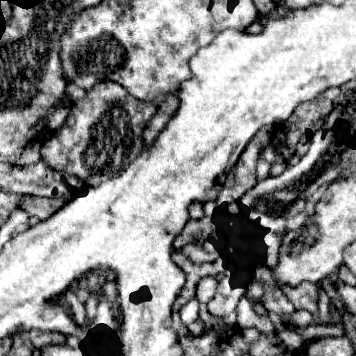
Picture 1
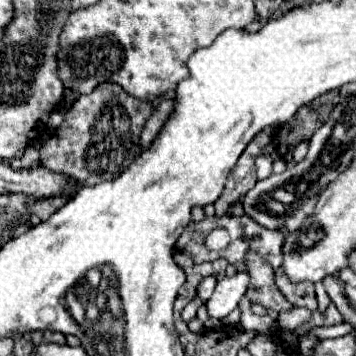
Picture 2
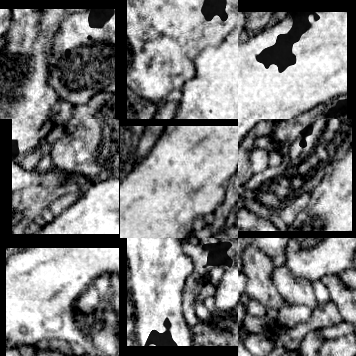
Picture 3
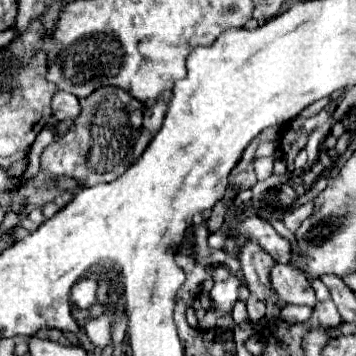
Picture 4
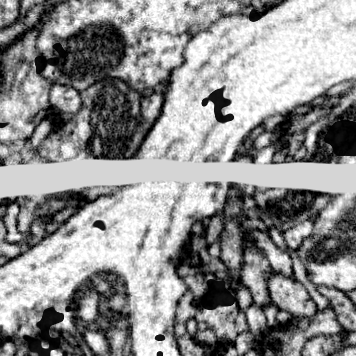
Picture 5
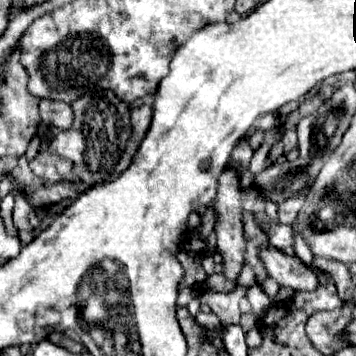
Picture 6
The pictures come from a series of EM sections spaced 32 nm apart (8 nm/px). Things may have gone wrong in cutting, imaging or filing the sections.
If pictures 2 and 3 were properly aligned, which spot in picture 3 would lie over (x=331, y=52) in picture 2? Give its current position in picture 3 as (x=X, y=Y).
(x=321, y=63)

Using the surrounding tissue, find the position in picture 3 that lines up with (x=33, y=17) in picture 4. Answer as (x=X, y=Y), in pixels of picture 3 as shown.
(x=29, y=25)

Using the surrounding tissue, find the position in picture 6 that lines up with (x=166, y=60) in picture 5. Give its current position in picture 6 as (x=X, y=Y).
(x=154, y=70)

